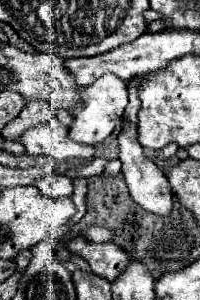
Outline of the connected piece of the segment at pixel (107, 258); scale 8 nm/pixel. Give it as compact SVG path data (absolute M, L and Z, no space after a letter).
M74 236L68 242L68 250L84 258L90 264L94 274L104 276L110 282L128 266L128 254L112 242L96 244L86 240L84 236Z

